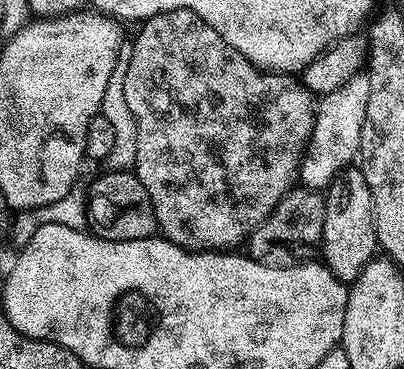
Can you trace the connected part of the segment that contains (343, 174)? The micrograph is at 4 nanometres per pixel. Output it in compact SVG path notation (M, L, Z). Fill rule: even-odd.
M359 167L343 168L328 183L324 198L324 221L322 222L322 238L319 251L322 262L338 277L341 282L356 280L361 269L373 259L377 251L376 231L372 221L372 202L367 190L366 180ZM324 252L324 256L323 256Z

